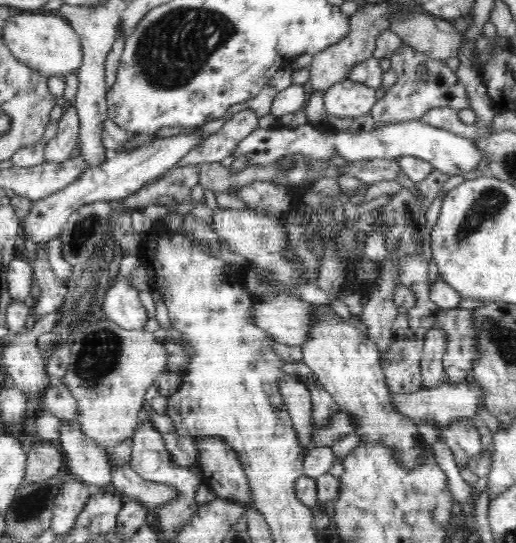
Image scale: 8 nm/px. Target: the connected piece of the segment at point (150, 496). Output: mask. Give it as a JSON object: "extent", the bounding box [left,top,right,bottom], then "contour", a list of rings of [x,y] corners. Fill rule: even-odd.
{"extent":[109,460,179,510],"contour":[[[109,460],[109,466],[111,489],[121,492],[125,498],[139,500],[150,510],[177,504],[179,491],[173,486],[145,480],[132,469],[130,463],[114,468]]]}

